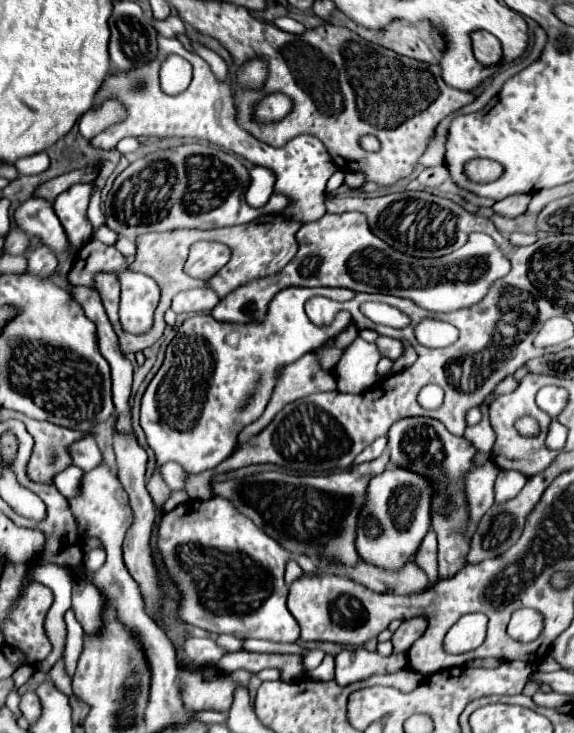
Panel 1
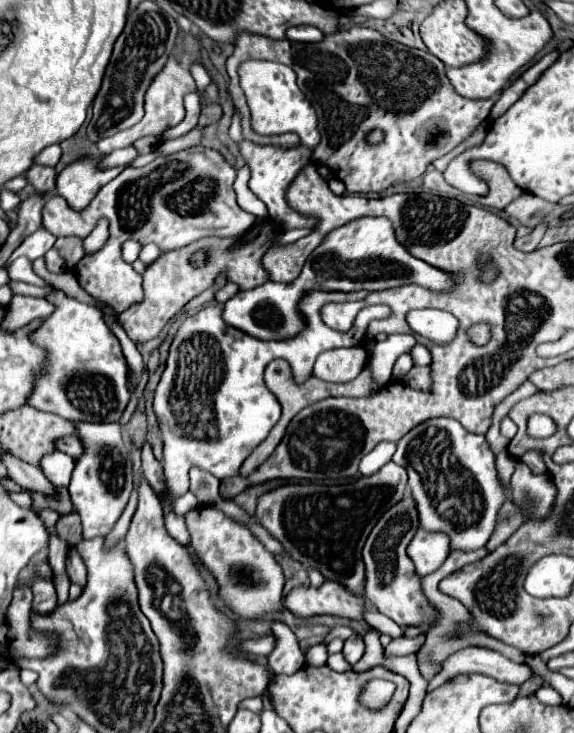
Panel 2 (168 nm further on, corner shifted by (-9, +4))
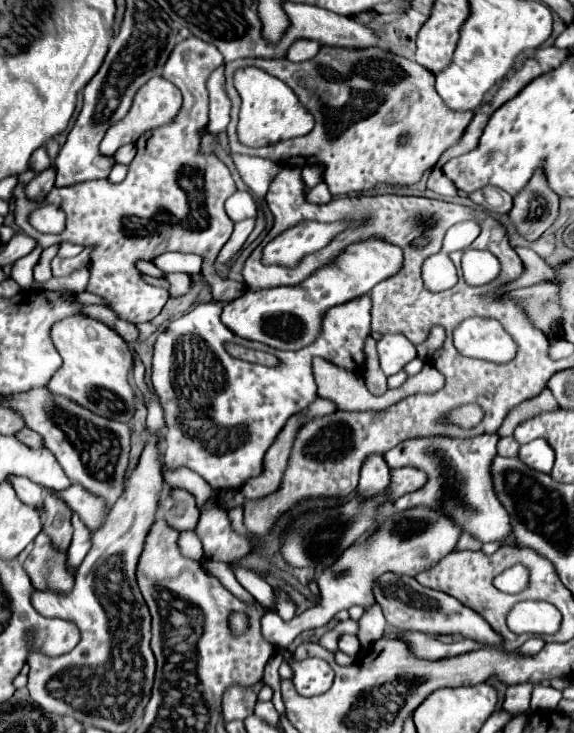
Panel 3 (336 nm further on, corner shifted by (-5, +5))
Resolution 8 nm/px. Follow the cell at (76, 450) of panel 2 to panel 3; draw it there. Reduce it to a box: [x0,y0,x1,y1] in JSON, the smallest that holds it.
[15,428,43,448]

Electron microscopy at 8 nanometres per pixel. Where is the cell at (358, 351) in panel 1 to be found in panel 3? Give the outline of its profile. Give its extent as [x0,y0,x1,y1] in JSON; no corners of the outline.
[377,334,417,376]

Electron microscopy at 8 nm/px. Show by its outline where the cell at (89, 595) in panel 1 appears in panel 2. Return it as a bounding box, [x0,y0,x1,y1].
[67,547,87,587]

